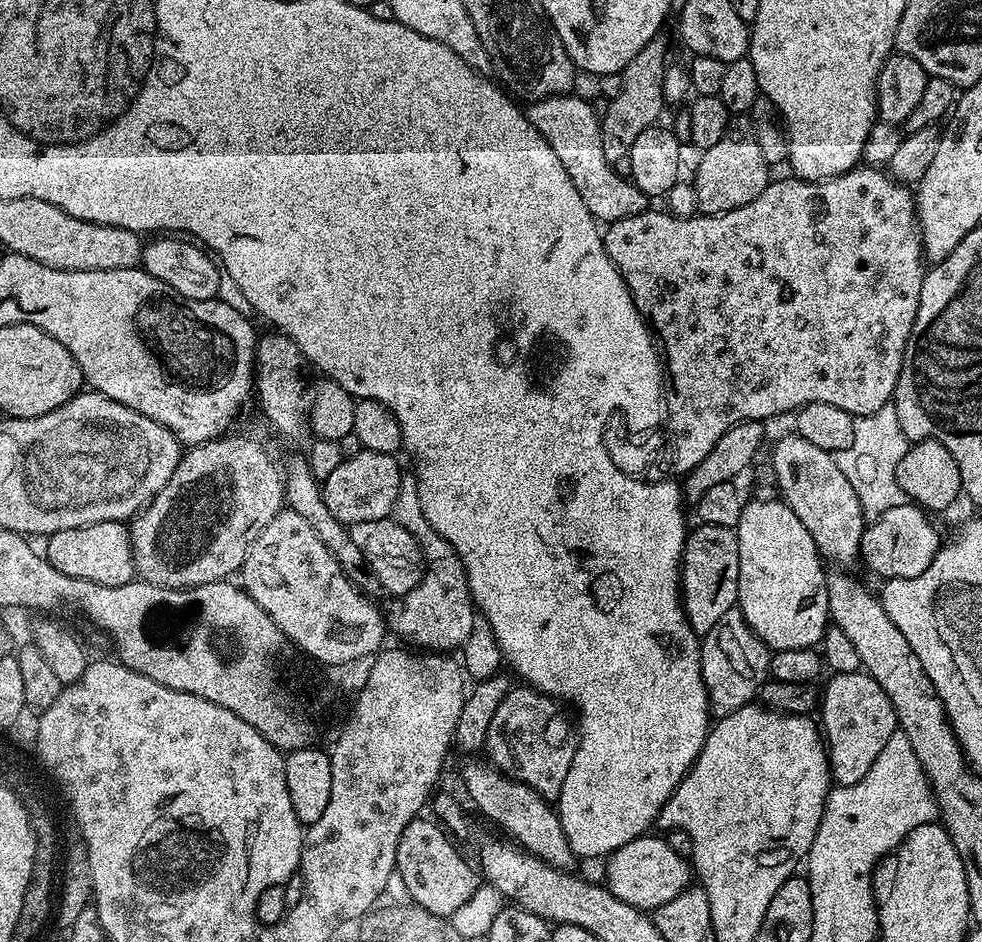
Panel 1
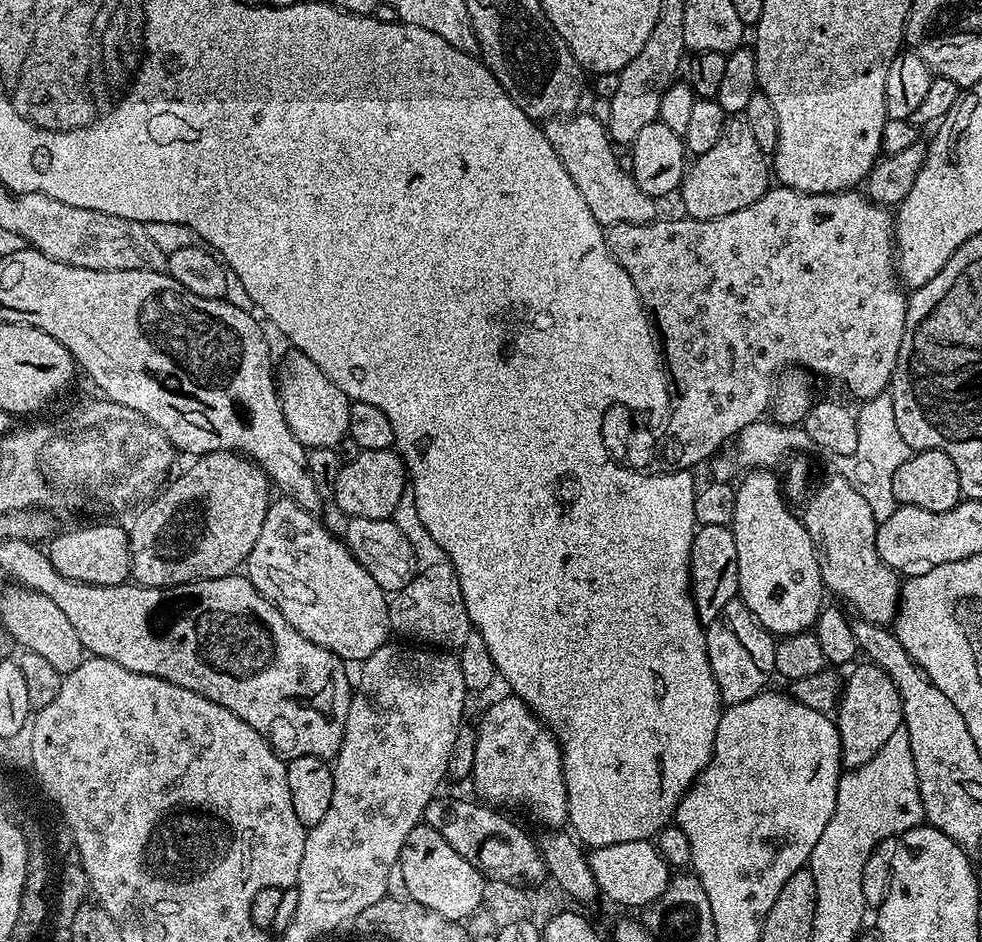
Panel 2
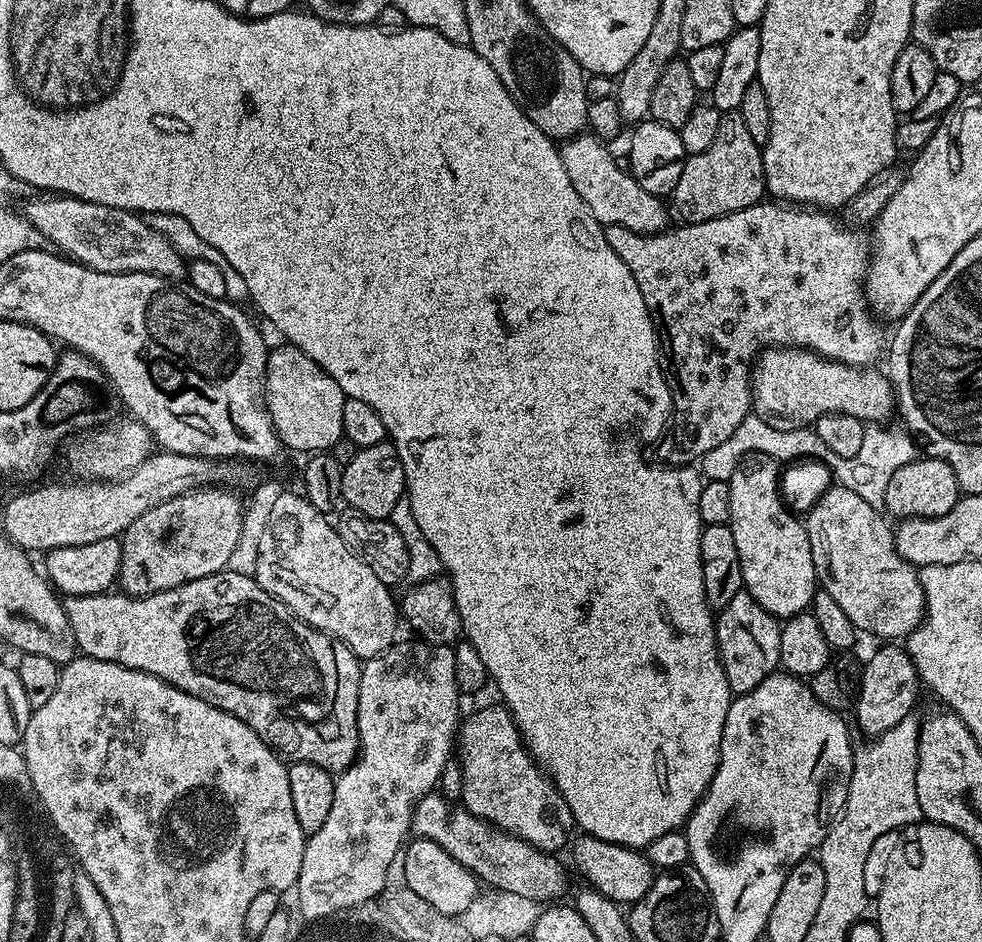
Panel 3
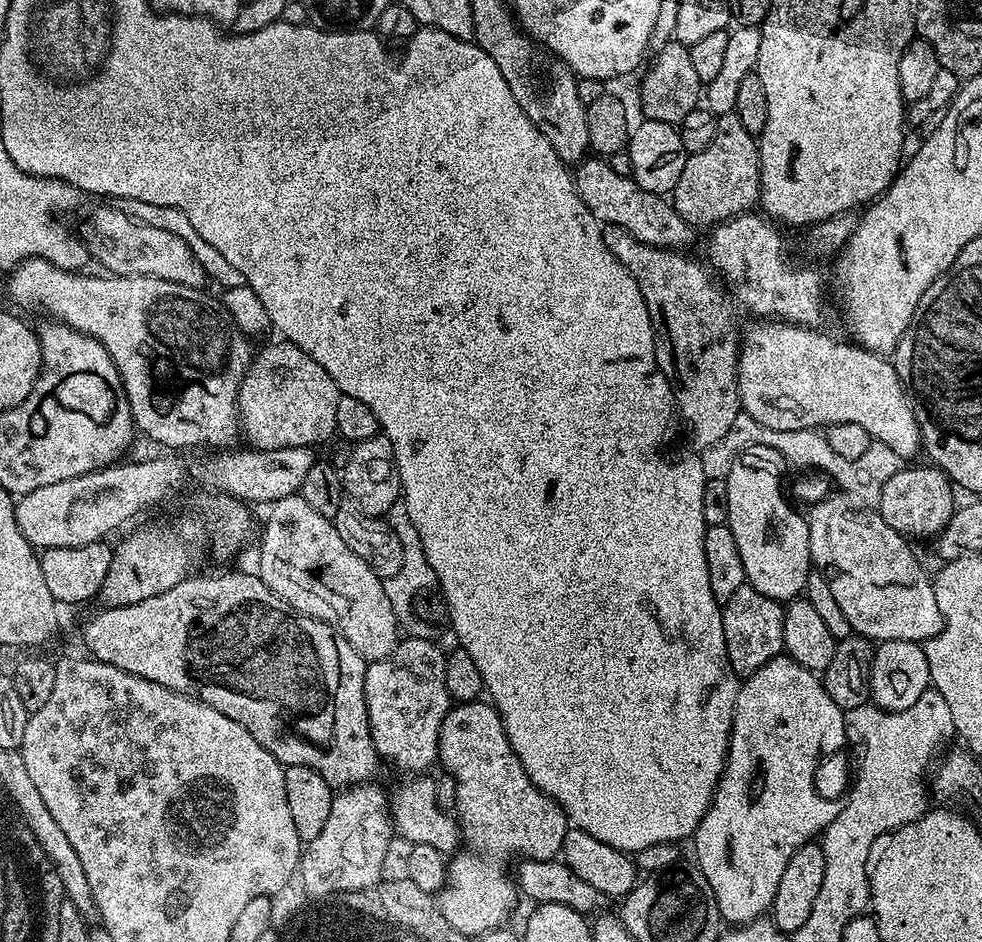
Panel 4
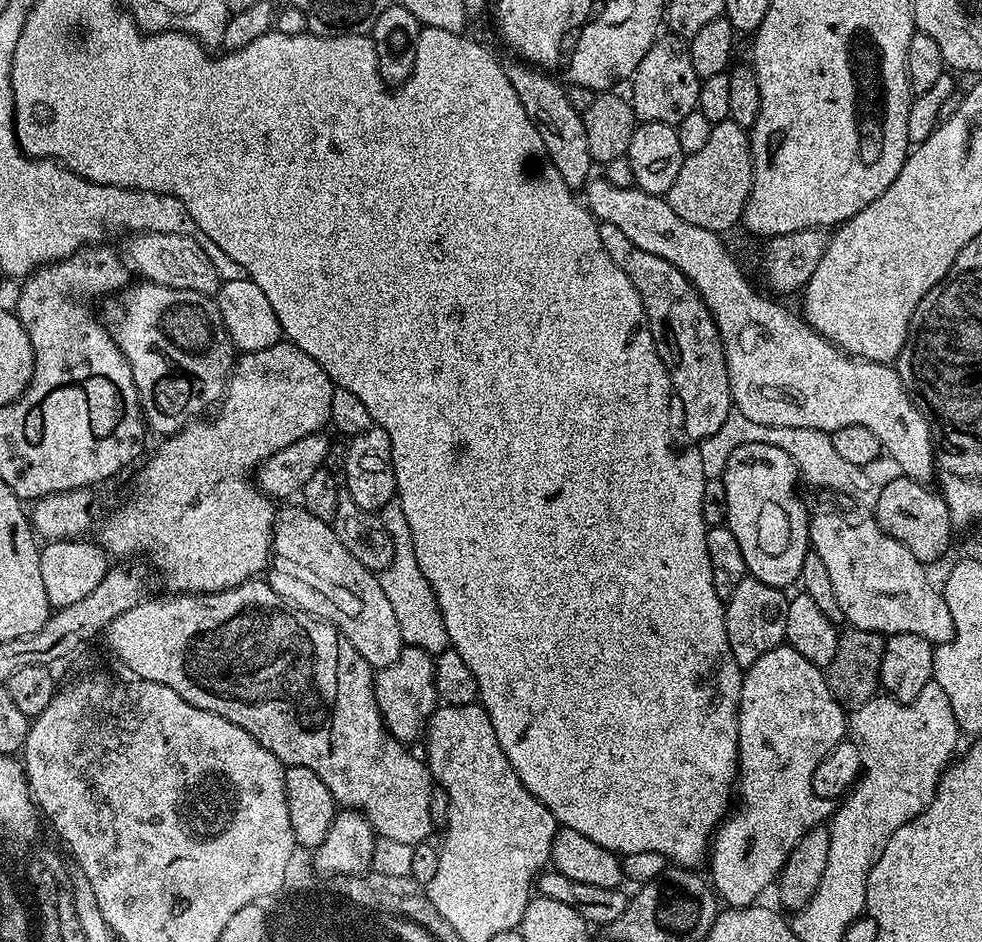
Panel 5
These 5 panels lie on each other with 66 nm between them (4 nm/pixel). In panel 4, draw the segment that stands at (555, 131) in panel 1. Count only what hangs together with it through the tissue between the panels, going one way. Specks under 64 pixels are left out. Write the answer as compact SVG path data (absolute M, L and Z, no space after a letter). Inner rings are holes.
M585 158L575 165L576 193L586 202L590 214L594 214L601 225L616 224L626 230L638 242L646 242L655 248L673 250L687 249L694 229L686 223L664 196L642 190L631 176L619 176L604 158Z

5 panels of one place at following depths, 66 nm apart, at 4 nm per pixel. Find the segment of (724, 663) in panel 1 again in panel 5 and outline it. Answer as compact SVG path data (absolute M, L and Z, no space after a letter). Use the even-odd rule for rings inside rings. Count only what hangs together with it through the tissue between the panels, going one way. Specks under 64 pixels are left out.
M750 575L738 582L734 594L730 594L724 605L724 621L726 638L730 638L730 650L734 650L734 662L738 662L741 670L754 666L754 662L758 662L766 650L774 650L785 643L788 602L785 589L766 586L766 582L758 582Z

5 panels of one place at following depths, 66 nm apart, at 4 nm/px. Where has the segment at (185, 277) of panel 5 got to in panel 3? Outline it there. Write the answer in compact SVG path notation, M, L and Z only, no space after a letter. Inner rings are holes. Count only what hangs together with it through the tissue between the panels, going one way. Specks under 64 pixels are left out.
M48 194L45 200L32 200L22 215L67 259L87 264L99 272L145 272L180 280L186 272L185 257L143 215L79 200L63 194Z

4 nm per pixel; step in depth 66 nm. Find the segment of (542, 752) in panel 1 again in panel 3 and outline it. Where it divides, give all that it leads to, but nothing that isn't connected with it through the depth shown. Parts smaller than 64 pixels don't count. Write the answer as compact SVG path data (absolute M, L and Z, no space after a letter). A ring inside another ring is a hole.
M496 702L489 708L478 709L473 716L463 717L458 729L458 759L464 775L462 804L470 814L487 820L489 824L501 828L503 832L515 834L518 838L530 842L538 850L549 854L559 853L559 848L564 843L564 847L569 843L574 832L570 806L566 806L566 798L562 798L560 791L554 787L540 765L528 753L514 718L503 703Z

